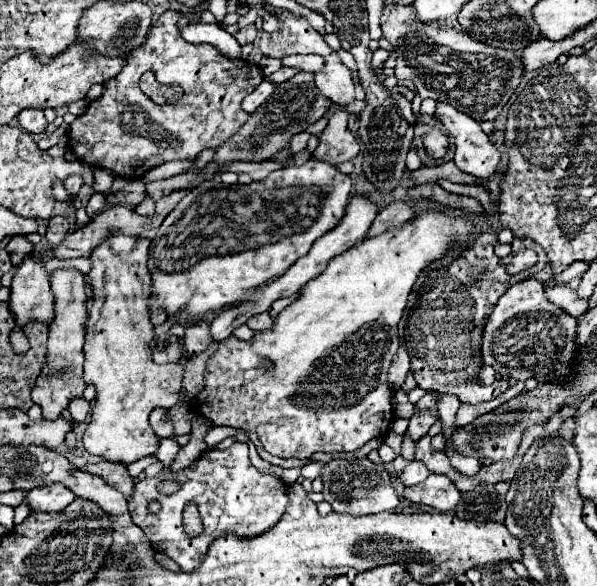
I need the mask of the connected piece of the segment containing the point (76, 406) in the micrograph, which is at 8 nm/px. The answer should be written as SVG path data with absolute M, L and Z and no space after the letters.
M75 397L75 399L69 403L69 413L71 413L71 417L75 417L75 421L83 421L83 419L87 417L89 409L91 409L91 405L89 405L89 401L83 399L83 397L79 397L79 399Z

